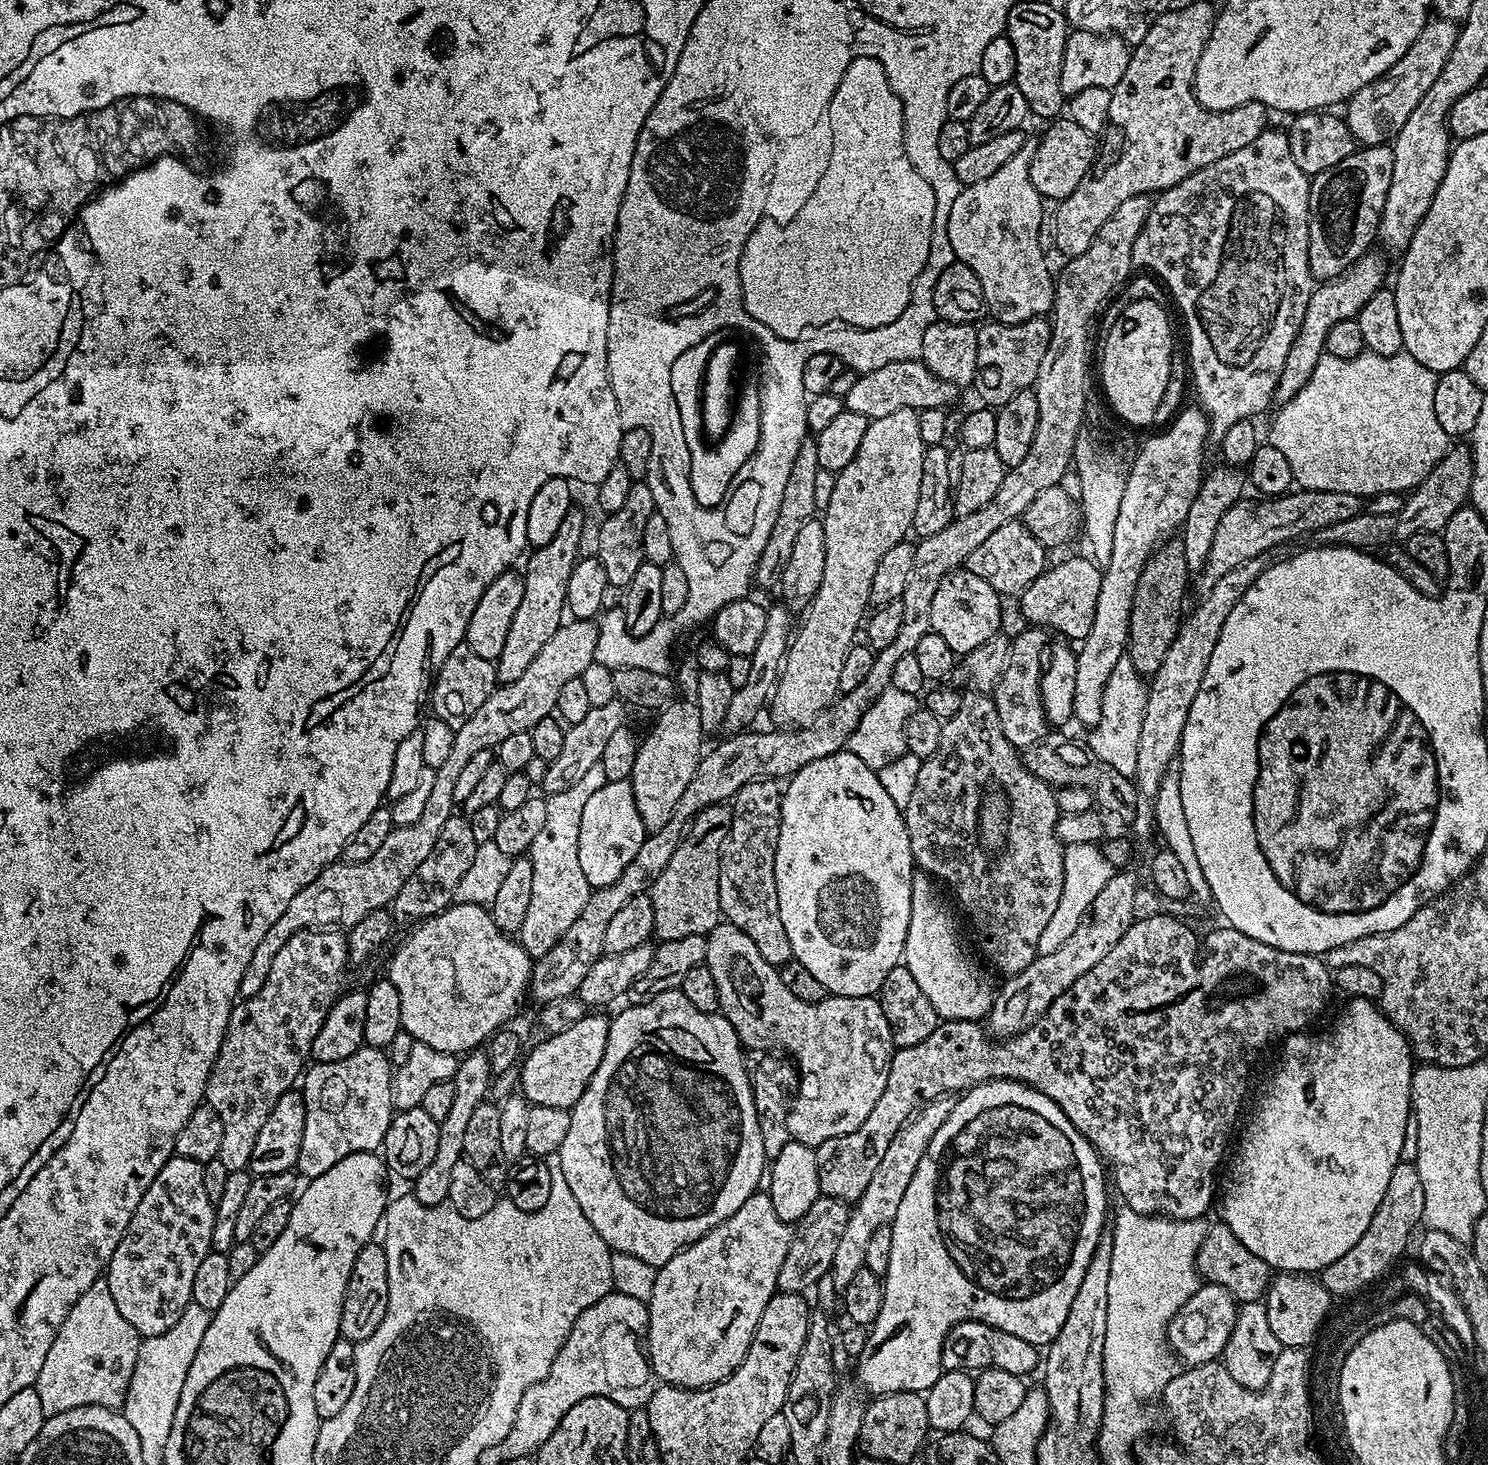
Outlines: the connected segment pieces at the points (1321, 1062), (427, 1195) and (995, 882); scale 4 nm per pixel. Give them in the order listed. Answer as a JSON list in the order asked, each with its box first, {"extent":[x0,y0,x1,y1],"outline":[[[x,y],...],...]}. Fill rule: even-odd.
[{"extent":[1222,999,1414,1274],"outline":[[[1349,999],[1348,1005],[1344,1008],[1344,1013],[1336,1020],[1336,1028],[1332,1028],[1329,1032],[1320,1032],[1317,1036],[1308,1036],[1307,1031],[1294,1032],[1291,1036],[1283,1037],[1284,1049],[1280,1052],[1280,1065],[1276,1068],[1276,1073],[1272,1076],[1272,1081],[1268,1084],[1268,1089],[1264,1092],[1264,1097],[1260,1100],[1260,1105],[1256,1108],[1256,1113],[1252,1116],[1252,1121],[1244,1128],[1244,1137],[1240,1140],[1240,1157],[1236,1160],[1236,1165],[1232,1168],[1232,1177],[1228,1180],[1228,1189],[1224,1192],[1224,1216],[1222,1223],[1230,1230],[1234,1230],[1234,1235],[1238,1237],[1238,1242],[1242,1242],[1242,1246],[1246,1246],[1246,1250],[1251,1250],[1253,1254],[1258,1254],[1258,1258],[1262,1258],[1262,1262],[1266,1262],[1268,1267],[1280,1272],[1298,1272],[1301,1274],[1319,1274],[1323,1272],[1326,1266],[1330,1266],[1334,1262],[1338,1262],[1338,1258],[1342,1258],[1342,1254],[1346,1254],[1346,1250],[1350,1250],[1350,1246],[1354,1246],[1354,1242],[1358,1242],[1358,1238],[1362,1238],[1362,1234],[1366,1234],[1366,1226],[1370,1226],[1370,1218],[1374,1218],[1374,1214],[1378,1210],[1378,1206],[1382,1202],[1382,1194],[1386,1194],[1386,1186],[1390,1183],[1390,1174],[1394,1174],[1394,1166],[1401,1163],[1404,1152],[1404,1139],[1410,1136],[1410,1117],[1412,1116],[1412,1073],[1414,1071],[1414,1057],[1412,1054],[1412,1045],[1408,1042],[1408,1037],[1403,1036],[1393,1024],[1391,1024],[1380,1011],[1379,1007],[1371,1000],[1354,1000]]]},{"extent":[414,1050,494,1206],"outline":[[[473,1050],[457,1063],[456,1073],[452,1075],[454,1082],[454,1102],[451,1109],[446,1113],[446,1118],[440,1121],[440,1133],[438,1134],[438,1154],[434,1154],[434,1162],[418,1174],[414,1182],[414,1194],[418,1202],[428,1206],[445,1203],[450,1194],[450,1170],[462,1159],[464,1154],[464,1139],[466,1138],[466,1126],[478,1106],[485,1103],[490,1092],[490,1085],[493,1083],[494,1073],[488,1053],[484,1050]]]},{"extent":[904,690,1064,977],"outline":[[[971,690],[964,692],[962,706],[958,709],[958,714],[954,718],[943,721],[942,742],[938,742],[938,750],[929,760],[923,761],[921,769],[918,770],[918,780],[914,785],[910,802],[904,809],[904,821],[906,822],[906,834],[910,834],[910,850],[915,867],[921,873],[927,874],[941,885],[948,884],[947,891],[960,899],[960,904],[964,907],[964,912],[968,915],[970,923],[976,927],[976,932],[980,935],[980,948],[984,951],[984,956],[997,968],[1004,972],[1005,977],[1012,977],[1020,971],[1025,970],[1030,962],[1034,962],[1040,952],[1038,938],[1042,938],[1042,930],[1046,930],[1054,910],[1058,906],[1058,898],[1062,896],[1062,882],[1064,881],[1064,845],[1061,844],[1056,833],[1056,823],[1060,821],[1060,807],[1056,805],[1056,794],[1052,785],[1042,782],[1030,770],[1026,770],[1021,753],[1002,734],[1002,722],[998,722],[998,710],[994,706],[991,695],[974,692]]]}]

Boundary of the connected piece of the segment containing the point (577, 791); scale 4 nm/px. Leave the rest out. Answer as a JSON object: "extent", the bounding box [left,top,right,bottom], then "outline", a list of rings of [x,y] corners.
{"extent":[518,763,607,960],"outline":[[[598,763],[590,767],[574,785],[562,793],[547,797],[546,823],[530,849],[534,866],[534,895],[530,897],[530,907],[526,909],[526,919],[518,933],[520,943],[534,960],[545,956],[561,940],[562,934],[566,934],[566,930],[574,924],[574,918],[582,914],[582,906],[586,906],[590,895],[590,878],[582,874],[582,862],[578,862],[582,810],[587,800],[607,783],[606,770],[602,770]]]}

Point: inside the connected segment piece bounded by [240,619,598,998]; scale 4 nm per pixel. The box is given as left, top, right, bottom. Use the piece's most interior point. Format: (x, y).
(343, 893)

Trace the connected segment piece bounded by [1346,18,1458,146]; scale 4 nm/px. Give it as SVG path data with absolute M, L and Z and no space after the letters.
M1429 19L1422 34L1414 38L1414 46L1410 46L1410 50L1406 50L1406 54L1394 62L1388 75L1362 86L1362 90L1350 97L1346 102L1346 119L1357 145L1388 144L1396 139L1398 130L1402 130L1406 118L1410 118L1414 106L1422 102L1426 90L1430 90L1438 74L1442 74L1442 66L1446 66L1446 58L1450 58L1450 50L1454 50L1457 31L1457 25L1451 20Z

